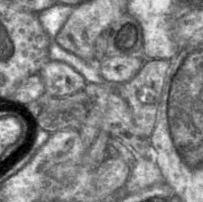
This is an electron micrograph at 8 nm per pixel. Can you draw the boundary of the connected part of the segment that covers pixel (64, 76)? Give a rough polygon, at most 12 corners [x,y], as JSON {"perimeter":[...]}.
{"perimeter":[[47,61],[38,74],[47,97],[69,96],[87,84],[61,61]]}

